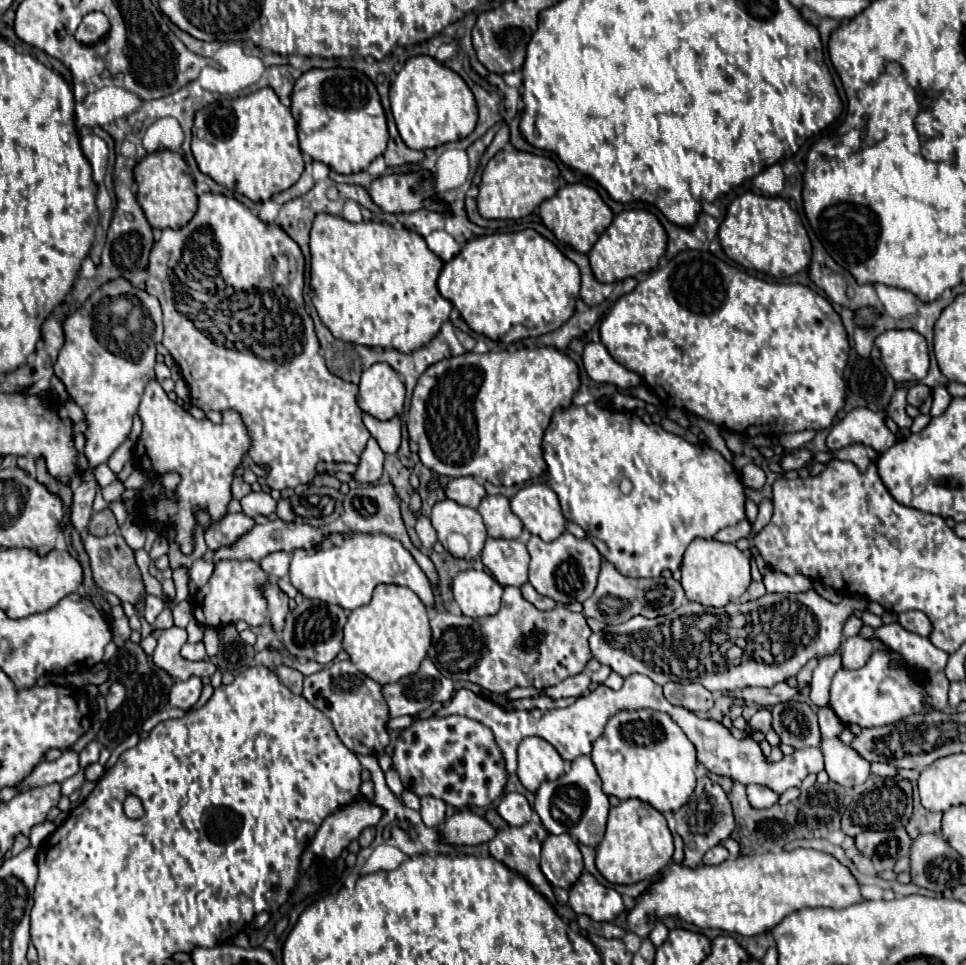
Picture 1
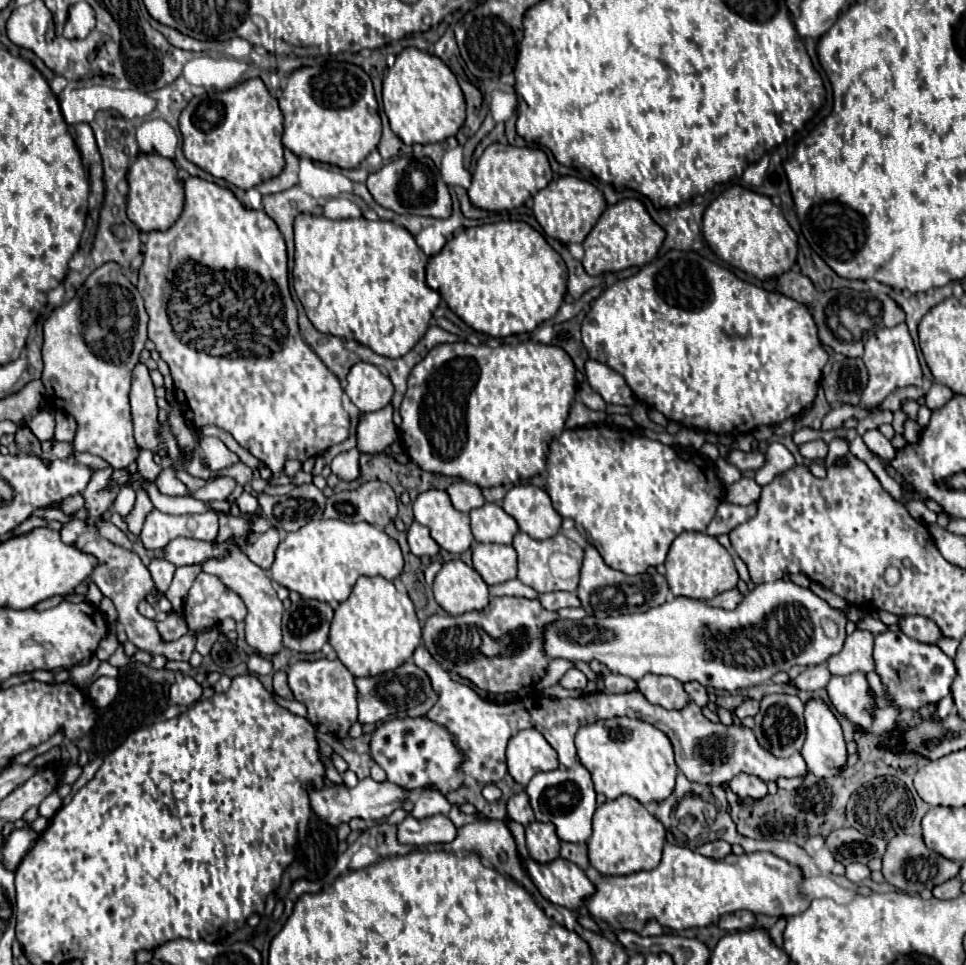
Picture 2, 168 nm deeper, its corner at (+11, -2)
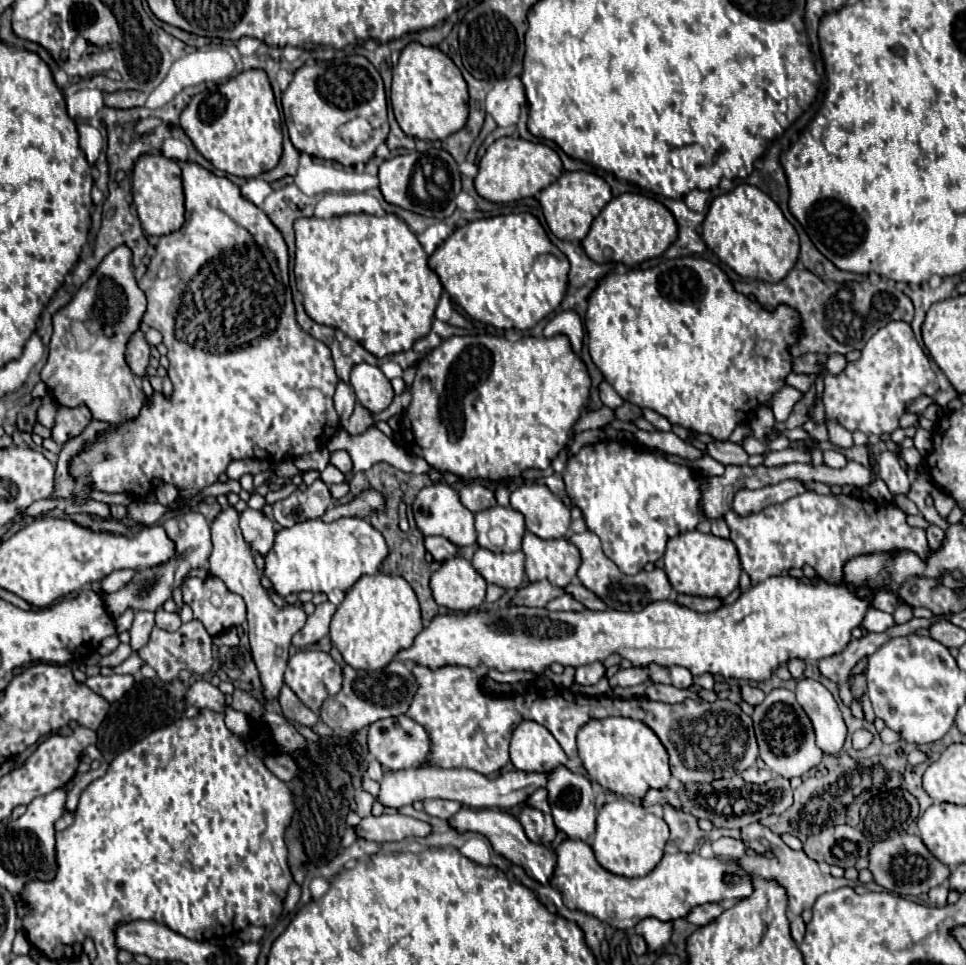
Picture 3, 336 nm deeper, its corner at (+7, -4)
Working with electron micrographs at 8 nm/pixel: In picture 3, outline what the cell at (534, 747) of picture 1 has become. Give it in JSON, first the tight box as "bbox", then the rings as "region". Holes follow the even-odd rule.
{"bbox":[511,722,567,772],"region":[[[523,722],[511,738],[511,764],[521,772],[549,772],[567,762],[563,748],[547,728],[537,722]]]}

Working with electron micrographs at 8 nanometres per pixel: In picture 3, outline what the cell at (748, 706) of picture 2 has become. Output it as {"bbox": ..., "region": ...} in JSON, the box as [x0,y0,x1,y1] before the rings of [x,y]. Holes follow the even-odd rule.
{"bbox":[741,686,765,706],"region":[[[741,686],[741,696],[743,696],[743,700],[745,700],[747,704],[751,704],[751,706],[759,706],[759,704],[763,702],[763,698],[765,698],[763,690],[759,690],[759,688],[755,688],[755,686]]]}

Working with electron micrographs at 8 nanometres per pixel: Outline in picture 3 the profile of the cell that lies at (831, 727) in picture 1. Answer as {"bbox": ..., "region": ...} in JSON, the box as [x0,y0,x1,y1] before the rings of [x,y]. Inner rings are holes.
{"bbox":[795,678,847,754],"region":[[[803,678],[797,682],[795,694],[797,702],[813,722],[817,746],[823,754],[839,754],[847,738],[847,726],[831,692],[819,682]]]}

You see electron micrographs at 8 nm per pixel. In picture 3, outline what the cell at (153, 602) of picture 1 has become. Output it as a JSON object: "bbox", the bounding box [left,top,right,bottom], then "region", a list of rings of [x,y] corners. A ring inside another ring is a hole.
{"bbox":[129,610,155,650],"region":[[[147,610],[135,612],[135,620],[133,620],[133,626],[129,630],[133,650],[139,650],[149,640],[153,626],[155,626],[155,612],[147,612]]]}

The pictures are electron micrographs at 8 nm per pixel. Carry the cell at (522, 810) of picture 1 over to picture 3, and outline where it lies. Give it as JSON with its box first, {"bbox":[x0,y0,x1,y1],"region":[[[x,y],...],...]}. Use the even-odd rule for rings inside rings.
{"bbox":[525,788,549,814],"region":[[[539,788],[537,792],[533,792],[533,794],[525,800],[525,804],[531,806],[531,808],[541,810],[541,812],[545,812],[545,814],[549,814],[549,804],[547,804],[547,800],[545,800],[545,788]]]}

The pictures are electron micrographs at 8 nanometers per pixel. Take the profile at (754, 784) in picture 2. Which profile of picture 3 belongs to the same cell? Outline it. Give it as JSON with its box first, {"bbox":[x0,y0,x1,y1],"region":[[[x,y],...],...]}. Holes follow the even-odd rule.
{"bbox":[741,766,773,784],"region":[[[753,766],[753,768],[747,768],[745,772],[741,772],[741,778],[745,780],[745,782],[749,782],[749,784],[767,784],[771,778],[773,778],[773,774],[767,770],[767,768],[757,768],[757,766]]]}

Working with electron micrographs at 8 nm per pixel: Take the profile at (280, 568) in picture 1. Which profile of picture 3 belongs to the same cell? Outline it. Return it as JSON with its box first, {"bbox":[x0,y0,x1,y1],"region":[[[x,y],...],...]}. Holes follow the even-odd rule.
{"bbox":[239,508,277,556],"region":[[[247,508],[239,516],[239,524],[241,524],[243,538],[251,546],[251,550],[257,552],[259,556],[267,556],[269,550],[273,548],[275,534],[277,534],[275,522],[267,516],[263,516],[263,512]]]}

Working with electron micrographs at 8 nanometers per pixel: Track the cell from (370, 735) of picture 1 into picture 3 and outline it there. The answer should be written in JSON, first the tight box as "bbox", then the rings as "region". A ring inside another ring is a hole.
{"bbox":[285,652,343,714],"region":[[[297,652],[289,658],[285,684],[307,708],[319,714],[323,702],[339,694],[343,686],[343,668],[325,652]]]}

